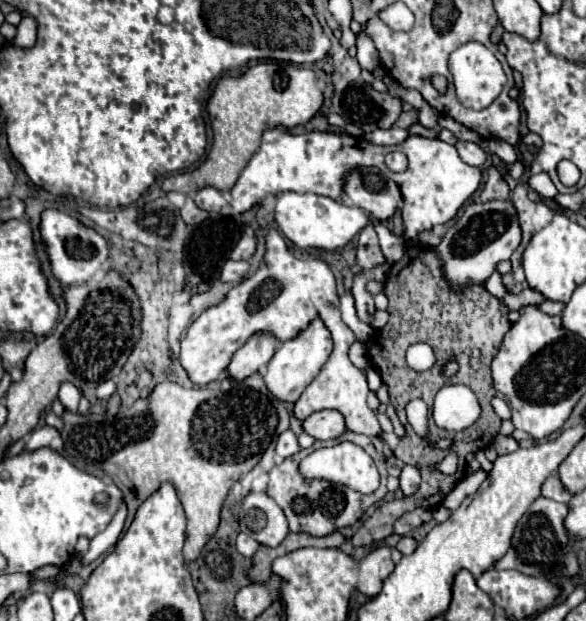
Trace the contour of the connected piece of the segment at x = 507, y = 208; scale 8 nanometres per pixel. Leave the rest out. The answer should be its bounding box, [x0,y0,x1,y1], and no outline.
[439,200,521,286]

